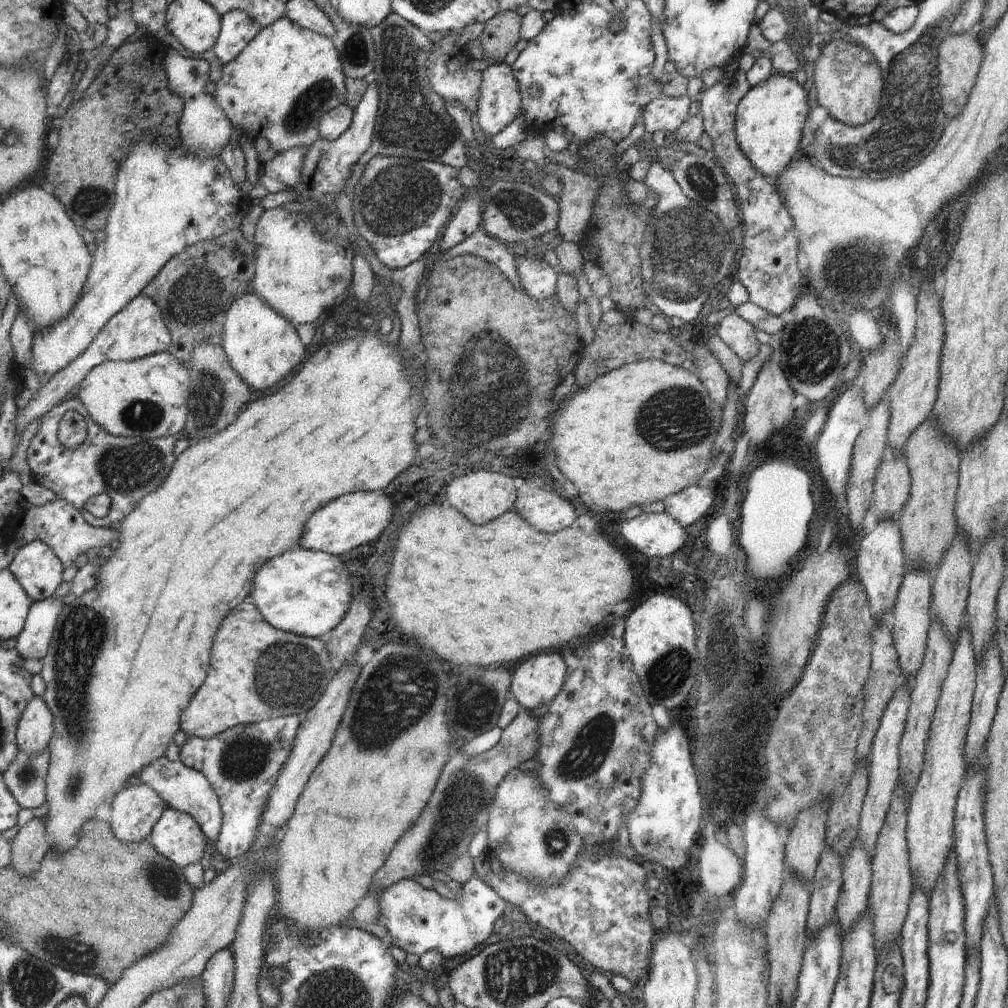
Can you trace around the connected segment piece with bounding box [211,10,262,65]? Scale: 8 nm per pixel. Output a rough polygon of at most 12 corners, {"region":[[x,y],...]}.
{"region":[[248,13],[221,16],[211,51],[223,65],[262,30]]}

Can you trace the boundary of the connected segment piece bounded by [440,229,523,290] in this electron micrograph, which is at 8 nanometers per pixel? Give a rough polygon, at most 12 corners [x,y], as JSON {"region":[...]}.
{"region":[[476,229],[440,254],[444,259],[474,255],[495,264],[523,290],[515,258],[506,245]]}

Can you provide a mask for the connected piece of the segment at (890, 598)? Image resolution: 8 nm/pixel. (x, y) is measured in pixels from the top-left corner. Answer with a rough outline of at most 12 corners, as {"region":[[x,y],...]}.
{"region":[[894,516],[856,551],[856,576],[876,622],[892,610],[906,572]]}

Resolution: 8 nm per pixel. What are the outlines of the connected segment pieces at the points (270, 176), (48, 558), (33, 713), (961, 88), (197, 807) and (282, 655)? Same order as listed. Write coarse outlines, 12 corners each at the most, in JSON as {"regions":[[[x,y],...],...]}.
{"regions":[[[290,149],[261,166],[269,193],[290,190],[307,149]],[[44,541],[7,569],[33,601],[52,597],[63,564]],[[42,697],[24,709],[16,744],[29,757],[53,735],[53,716]],[[973,30],[938,45],[942,110],[965,107],[983,59]],[[166,755],[138,774],[215,844],[221,804],[208,779]],[[252,602],[220,624],[180,728],[305,715],[334,676],[326,640]]]}

